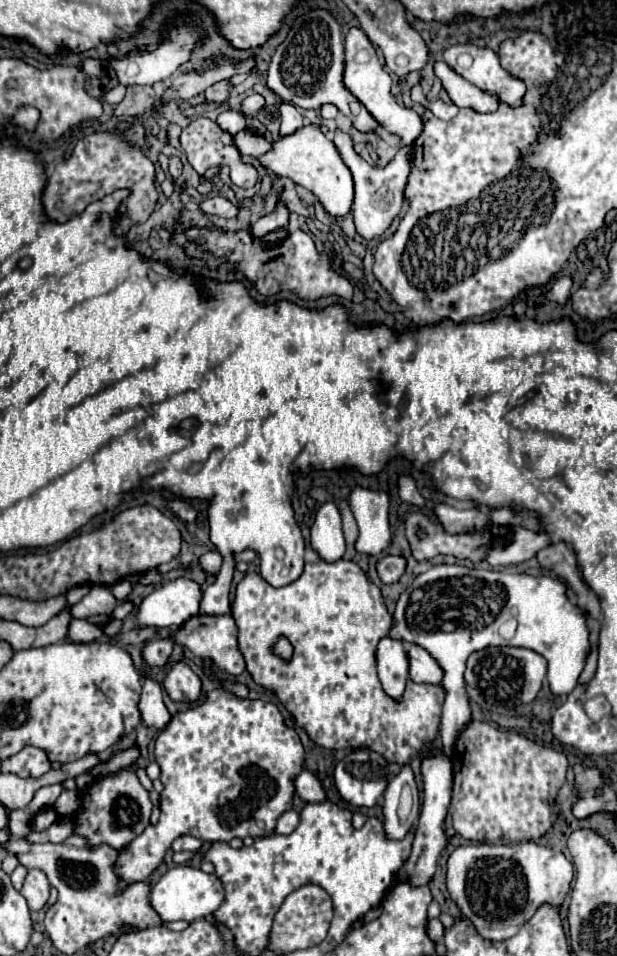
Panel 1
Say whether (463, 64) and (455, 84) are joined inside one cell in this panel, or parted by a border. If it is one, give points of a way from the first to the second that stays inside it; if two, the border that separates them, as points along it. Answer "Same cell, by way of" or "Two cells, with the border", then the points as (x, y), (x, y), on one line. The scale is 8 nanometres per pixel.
Two cells, with the border (438, 58), (451, 67), (455, 73), (461, 75), (463, 79), (472, 83), (481, 91), (492, 95), (500, 103)

